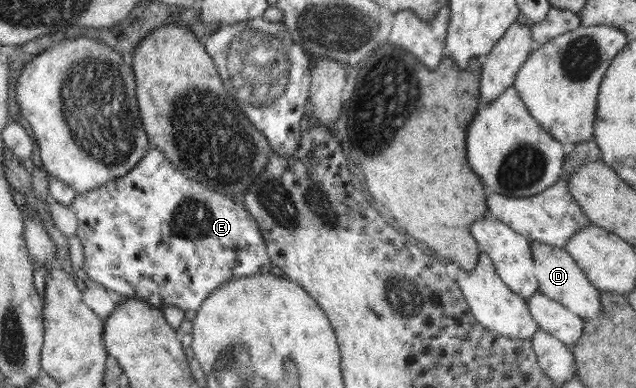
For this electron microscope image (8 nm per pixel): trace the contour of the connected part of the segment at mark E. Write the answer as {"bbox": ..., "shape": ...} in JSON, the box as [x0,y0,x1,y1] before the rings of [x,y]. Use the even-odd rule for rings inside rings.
{"bbox":[70,147,272,311],"shape":[[[155,147],[149,148],[149,153],[137,163],[133,171],[129,171],[129,173],[124,176],[115,178],[113,181],[105,183],[104,186],[97,187],[97,189],[88,191],[87,193],[78,193],[73,198],[70,208],[77,216],[76,235],[79,236],[83,245],[83,269],[85,273],[87,273],[88,278],[111,291],[117,292],[117,295],[121,297],[140,299],[158,310],[175,305],[175,307],[179,307],[179,309],[183,311],[186,309],[197,311],[201,303],[205,301],[205,298],[208,298],[217,287],[222,286],[222,283],[227,282],[228,279],[253,274],[269,274],[272,267],[272,261],[269,259],[260,227],[256,225],[256,219],[253,219],[253,216],[246,208],[241,204],[235,203],[229,196],[223,195],[183,175],[172,163],[169,163],[163,156],[163,153],[158,151]]]}

